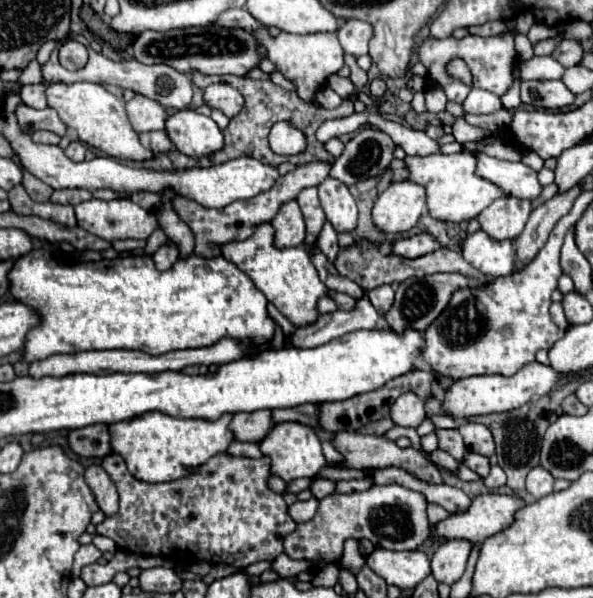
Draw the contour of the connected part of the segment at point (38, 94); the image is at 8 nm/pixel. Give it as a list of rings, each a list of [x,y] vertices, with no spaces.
[[[29,84],[29,86],[23,86],[19,96],[21,100],[31,106],[31,108],[45,108],[47,102],[45,102],[45,84]]]

